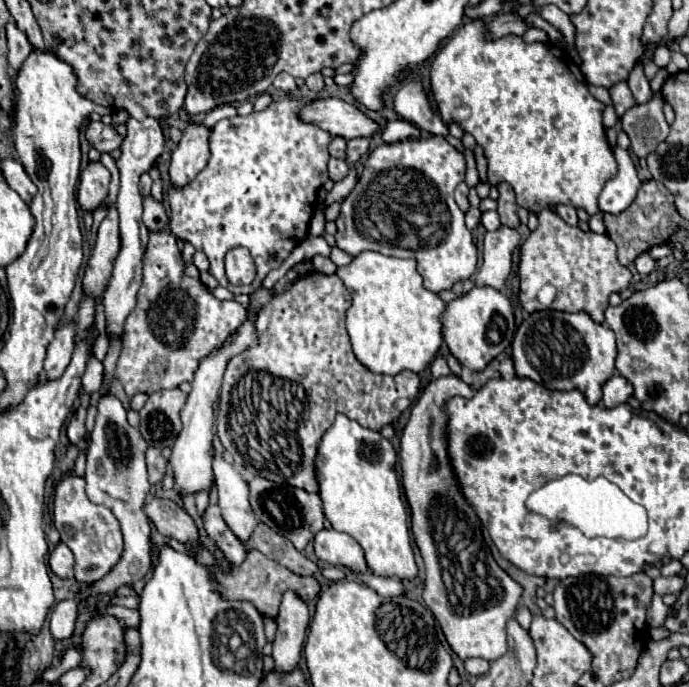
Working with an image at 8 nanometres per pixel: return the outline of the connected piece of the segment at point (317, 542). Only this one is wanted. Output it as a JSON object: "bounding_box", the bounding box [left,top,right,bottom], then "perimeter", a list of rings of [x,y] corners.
{"bounding_box":[313,529,369,573],"perimeter":[[[323,529],[315,535],[313,547],[321,561],[327,561],[331,565],[341,565],[357,573],[369,571],[361,545],[347,533],[339,533],[335,529]]]}

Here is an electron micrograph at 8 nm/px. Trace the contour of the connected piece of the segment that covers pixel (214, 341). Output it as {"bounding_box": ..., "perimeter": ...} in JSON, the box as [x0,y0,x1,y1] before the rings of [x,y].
{"bounding_box":[115,231,247,397],"perimeter":[[[165,231],[149,233],[137,307],[125,323],[125,341],[115,369],[115,377],[121,381],[127,397],[175,389],[183,381],[193,381],[199,359],[223,345],[229,333],[245,321],[247,309],[243,305],[237,301],[217,301],[203,289],[199,279],[187,277],[183,269],[177,239]]]}

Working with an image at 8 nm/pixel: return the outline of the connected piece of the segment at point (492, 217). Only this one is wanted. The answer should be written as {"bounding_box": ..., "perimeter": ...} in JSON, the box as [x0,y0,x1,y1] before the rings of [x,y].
{"bounding_box":[481,211,501,231],"perimeter":[[[485,211],[483,217],[481,217],[481,223],[483,223],[483,227],[485,227],[487,231],[495,231],[495,229],[501,227],[501,223],[499,223],[499,215],[497,215],[495,211]]]}

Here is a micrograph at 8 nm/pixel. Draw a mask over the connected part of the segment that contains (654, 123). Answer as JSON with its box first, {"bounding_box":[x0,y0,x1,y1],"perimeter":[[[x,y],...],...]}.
{"bounding_box":[621,93,669,157],"perimeter":[[[655,93],[649,103],[631,107],[623,115],[621,125],[631,139],[631,151],[637,157],[647,157],[669,135],[669,125],[663,117],[661,95]]]}

